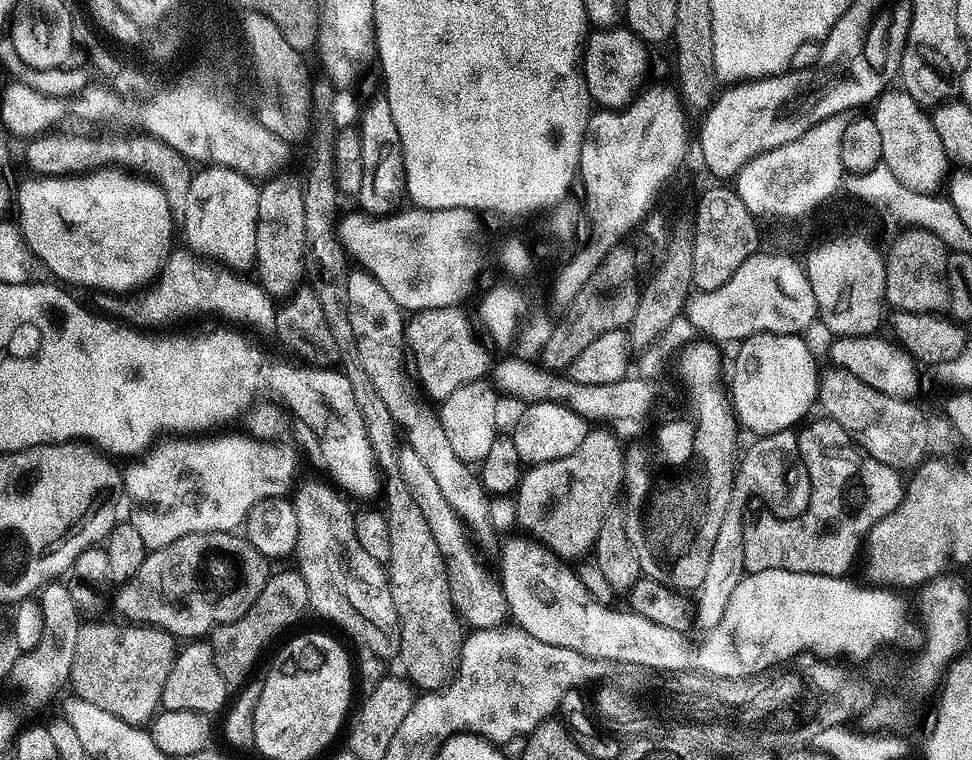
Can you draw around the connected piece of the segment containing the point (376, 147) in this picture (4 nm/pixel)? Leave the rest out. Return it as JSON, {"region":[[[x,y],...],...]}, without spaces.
{"region":[[[383,94],[376,97],[360,112],[358,121],[362,138],[362,190],[359,207],[369,216],[386,216],[401,207],[400,199],[406,196],[404,186],[404,155],[402,138],[398,138],[398,126],[394,126],[394,114],[390,114],[390,102]]]}

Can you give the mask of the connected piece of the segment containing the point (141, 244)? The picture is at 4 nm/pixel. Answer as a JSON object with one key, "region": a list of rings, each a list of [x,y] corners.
{"region":[[[116,166],[98,168],[70,176],[41,176],[24,180],[14,188],[15,223],[29,251],[65,285],[77,284],[96,292],[127,294],[152,283],[159,276],[166,258],[174,250],[174,213],[163,188],[152,178],[121,170]]]}

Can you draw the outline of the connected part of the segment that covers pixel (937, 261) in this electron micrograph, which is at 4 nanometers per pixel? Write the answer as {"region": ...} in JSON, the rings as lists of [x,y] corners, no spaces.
{"region":[[[906,228],[897,231],[891,238],[892,245],[886,248],[886,294],[884,299],[889,309],[898,312],[931,312],[940,314],[948,306],[948,279],[946,262],[949,249],[937,234],[922,228]]]}

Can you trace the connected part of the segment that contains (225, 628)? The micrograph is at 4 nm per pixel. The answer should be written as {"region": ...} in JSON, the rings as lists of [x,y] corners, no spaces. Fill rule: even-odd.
{"region":[[[273,571],[268,577],[262,594],[238,618],[230,624],[222,624],[212,629],[210,643],[214,650],[214,656],[218,662],[218,670],[222,678],[228,683],[229,689],[236,690],[249,683],[252,667],[260,660],[260,655],[268,648],[268,643],[275,638],[279,632],[292,628],[304,615],[309,615],[310,605],[308,603],[308,587],[299,571],[276,572]]]}

